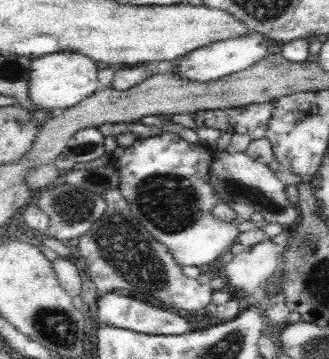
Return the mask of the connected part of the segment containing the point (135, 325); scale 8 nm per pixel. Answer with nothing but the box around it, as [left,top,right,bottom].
[96,293,192,335]

